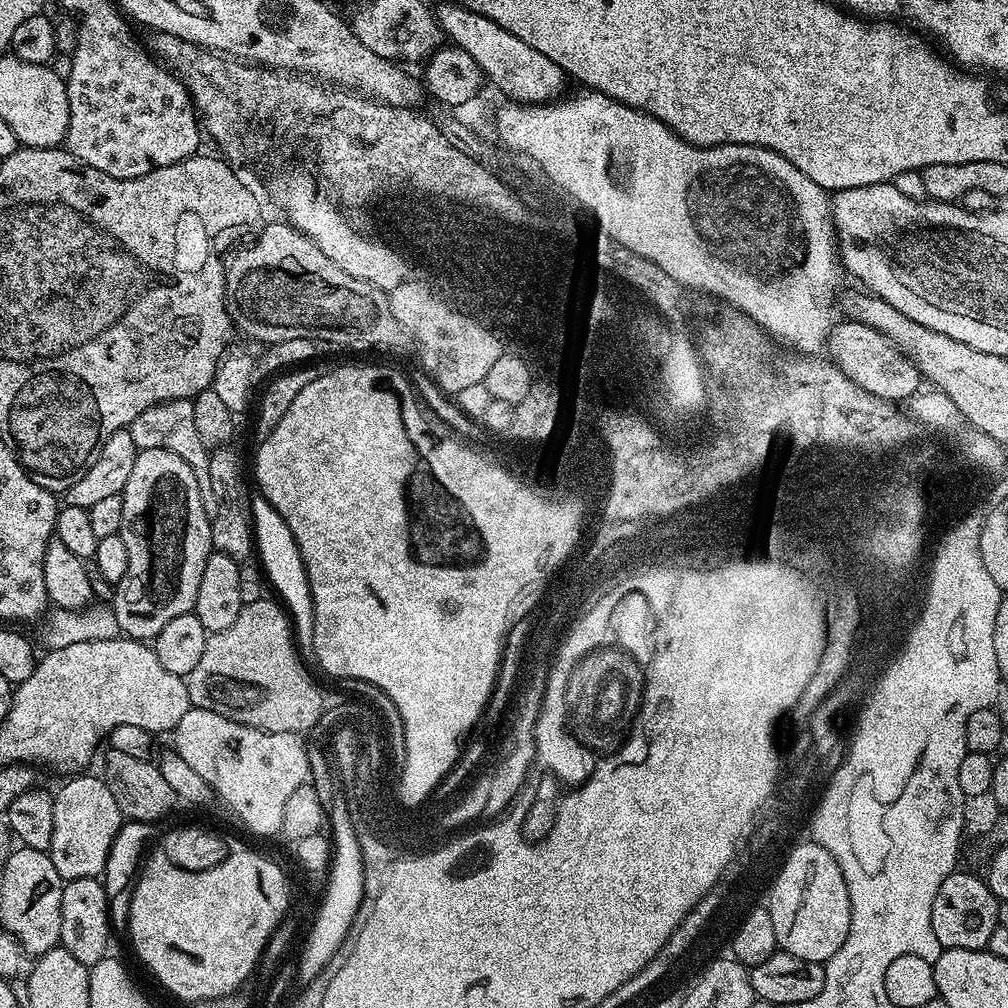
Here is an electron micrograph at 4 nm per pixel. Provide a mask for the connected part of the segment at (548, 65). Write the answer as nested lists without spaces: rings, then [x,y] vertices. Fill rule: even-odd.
[[[462,2],[435,5],[434,11],[445,37],[455,47],[466,50],[466,54],[470,54],[470,58],[478,62],[478,66],[490,81],[491,87],[493,84],[494,87],[501,88],[508,95],[509,101],[518,104],[546,104],[559,100],[565,95],[565,72],[557,64],[550,62],[546,54],[538,54],[534,46],[526,46],[522,38],[514,38],[510,30],[486,18],[486,14],[478,14]]]

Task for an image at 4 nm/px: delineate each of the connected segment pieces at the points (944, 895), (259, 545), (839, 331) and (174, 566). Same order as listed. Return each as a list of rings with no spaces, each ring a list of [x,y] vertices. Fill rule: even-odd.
[[[957,870],[951,872],[938,886],[938,894],[934,897],[932,925],[934,938],[938,938],[941,949],[957,948],[958,950],[984,950],[990,942],[990,934],[994,934],[994,926],[1001,923],[1002,905],[988,889],[987,883],[980,880],[972,872]]]
[[[252,496],[252,526],[254,529],[254,548],[260,552],[259,563],[262,565],[263,575],[267,583],[276,587],[275,595],[282,601],[294,629],[294,639],[299,651],[311,653],[312,631],[314,630],[314,610],[312,609],[312,591],[308,585],[308,575],[300,557],[298,546],[294,542],[294,534],[290,534],[290,526],[282,522],[278,510],[270,506],[270,502],[263,496]],[[280,596],[281,597],[280,597]],[[284,599],[284,600],[283,600]]]
[[[848,318],[845,321],[845,324],[839,323],[833,327],[832,333],[828,335],[826,350],[831,353],[828,353],[831,361],[870,394],[889,401],[911,401],[921,391],[920,384],[922,385],[916,361],[901,351],[889,336],[884,336],[857,320]]]
[[[170,450],[137,451],[130,478],[120,497],[122,526],[118,534],[122,542],[126,542],[126,574],[115,585],[116,597],[110,601],[110,607],[116,615],[119,631],[127,639],[152,642],[166,622],[195,609],[198,586],[202,586],[202,570],[206,570],[206,558],[214,551],[212,521],[206,510],[202,510],[202,494],[198,490],[194,470],[190,470],[190,466]]]

